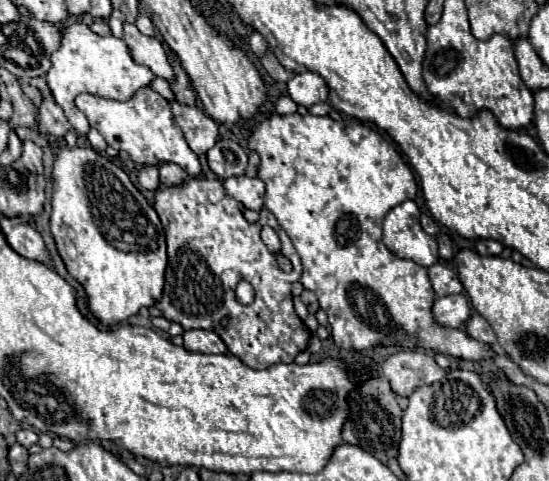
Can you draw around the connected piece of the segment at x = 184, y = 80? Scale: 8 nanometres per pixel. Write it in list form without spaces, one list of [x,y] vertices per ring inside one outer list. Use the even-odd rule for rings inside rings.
[[[168,50],[168,60],[172,64],[172,68],[175,73],[175,80],[170,82],[172,90],[174,90],[174,96],[176,96],[176,102],[180,104],[186,104],[186,106],[193,106],[196,103],[196,96],[194,91],[190,87],[190,80],[178,60],[178,56]]]

